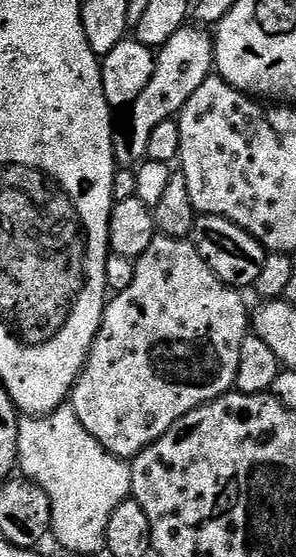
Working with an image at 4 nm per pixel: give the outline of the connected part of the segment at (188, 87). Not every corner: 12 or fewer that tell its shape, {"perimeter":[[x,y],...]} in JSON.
{"perimeter":[[186,24],[113,133],[117,167],[147,159],[150,135],[213,73],[213,31]]}

